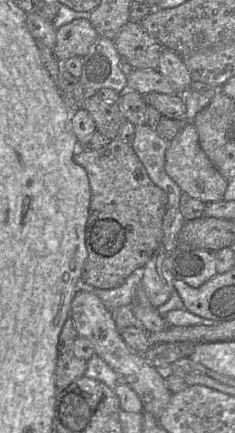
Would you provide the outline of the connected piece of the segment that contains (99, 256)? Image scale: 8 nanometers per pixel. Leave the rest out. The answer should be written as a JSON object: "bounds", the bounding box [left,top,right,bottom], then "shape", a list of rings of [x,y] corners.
{"bounds":[73,139,167,289],"shape":[[[111,139],[97,150],[78,148],[73,161],[86,170],[91,189],[85,233],[87,259],[81,285],[113,289],[133,272],[141,271],[157,250],[162,239],[167,195],[150,179],[132,145],[120,139]]]}

